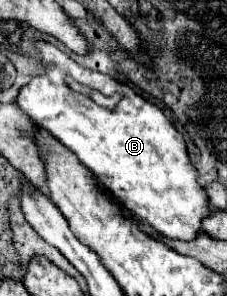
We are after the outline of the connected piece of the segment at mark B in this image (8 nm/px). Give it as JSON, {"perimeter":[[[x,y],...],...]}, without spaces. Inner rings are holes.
{"perimeter":[[[39,41],[37,49],[47,65],[43,65],[45,71],[41,75],[35,75],[21,89],[17,97],[19,109],[71,149],[135,217],[149,223],[159,235],[181,241],[195,239],[203,231],[201,221],[211,213],[211,203],[205,189],[199,185],[199,173],[189,159],[183,135],[173,127],[165,113],[139,97],[129,85],[79,67],[55,45]],[[67,75],[105,95],[119,93],[121,101],[117,109],[109,111],[99,107],[87,95],[71,91],[63,81]]]}

